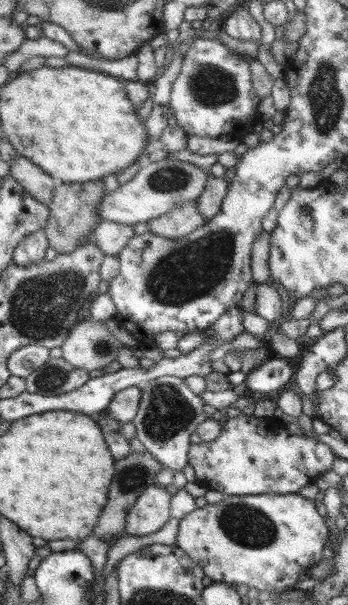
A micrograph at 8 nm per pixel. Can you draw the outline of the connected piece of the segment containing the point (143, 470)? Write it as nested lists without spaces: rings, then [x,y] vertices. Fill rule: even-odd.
[[[146,450],[139,452],[132,451],[125,457],[126,459],[115,462],[115,477],[109,485],[109,495],[107,495],[107,505],[103,507],[99,519],[97,519],[97,525],[93,529],[95,537],[103,540],[103,537],[119,537],[121,533],[125,533],[125,519],[127,519],[127,513],[139,494],[149,486],[159,485],[157,481],[157,473],[163,469],[163,467],[155,462],[151,453],[147,453]]]

